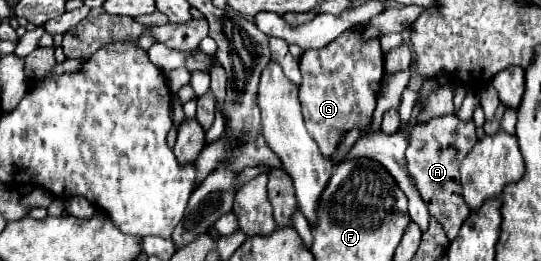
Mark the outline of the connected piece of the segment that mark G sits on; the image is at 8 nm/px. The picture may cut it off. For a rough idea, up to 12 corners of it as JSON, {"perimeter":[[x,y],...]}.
{"perimeter":[[336,38],[300,58],[310,136],[332,156],[368,126],[380,40]]}

